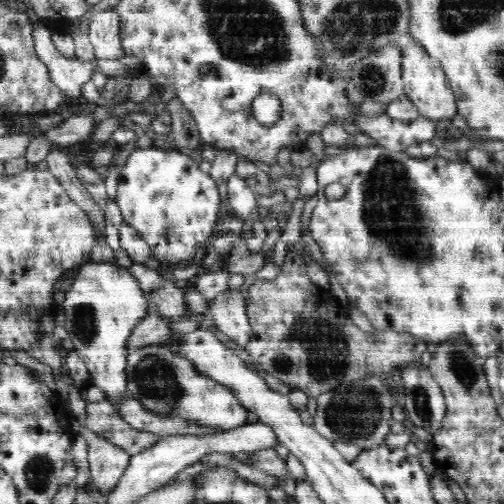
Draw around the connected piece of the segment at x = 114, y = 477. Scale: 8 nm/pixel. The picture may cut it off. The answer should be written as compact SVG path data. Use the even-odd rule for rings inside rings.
M82 429L81 432L88 445L87 459L96 491L110 493L124 474L131 456L121 447L92 433L90 429Z

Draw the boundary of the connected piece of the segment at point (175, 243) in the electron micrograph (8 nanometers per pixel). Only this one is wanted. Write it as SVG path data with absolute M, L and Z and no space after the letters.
M153 145L134 149L119 172L116 203L120 207L124 222L132 226L150 248L151 255L168 266L184 265L197 252L197 247L211 242L221 208L220 192L212 176L200 169L188 155L179 150L166 152Z

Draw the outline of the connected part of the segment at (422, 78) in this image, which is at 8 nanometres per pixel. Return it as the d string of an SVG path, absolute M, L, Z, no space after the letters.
M411 40L404 41L402 46L403 71L401 77L405 86L403 92L416 105L420 117L434 121L452 119L456 116L456 97L441 64Z

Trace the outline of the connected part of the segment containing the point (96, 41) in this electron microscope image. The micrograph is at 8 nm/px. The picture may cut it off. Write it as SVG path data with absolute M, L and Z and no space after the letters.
M113 9L92 16L88 32L96 59L117 59L124 56L120 28L119 15Z

